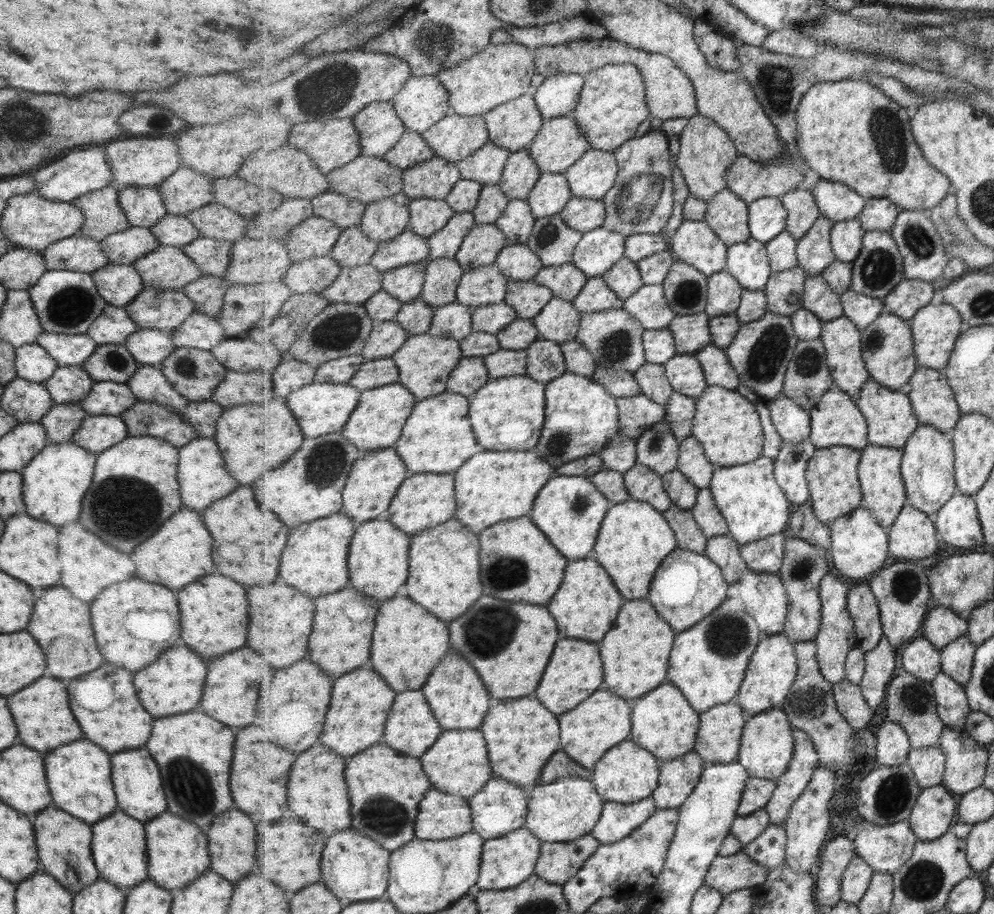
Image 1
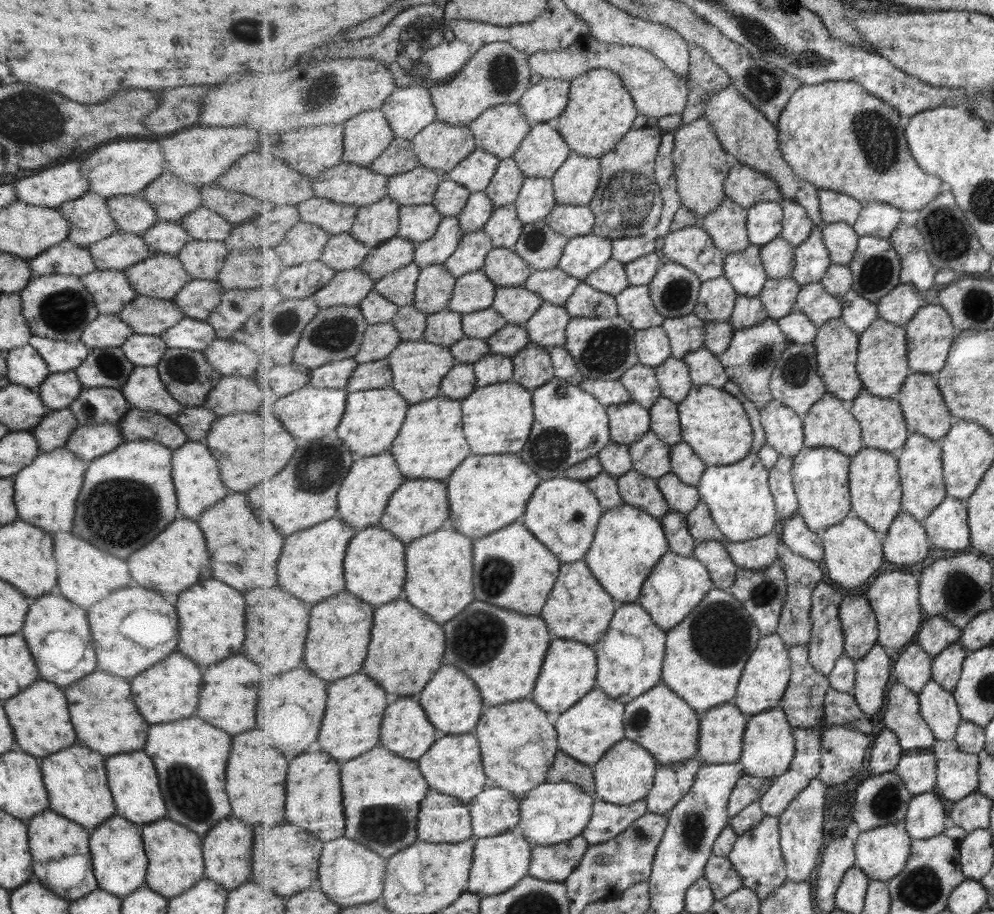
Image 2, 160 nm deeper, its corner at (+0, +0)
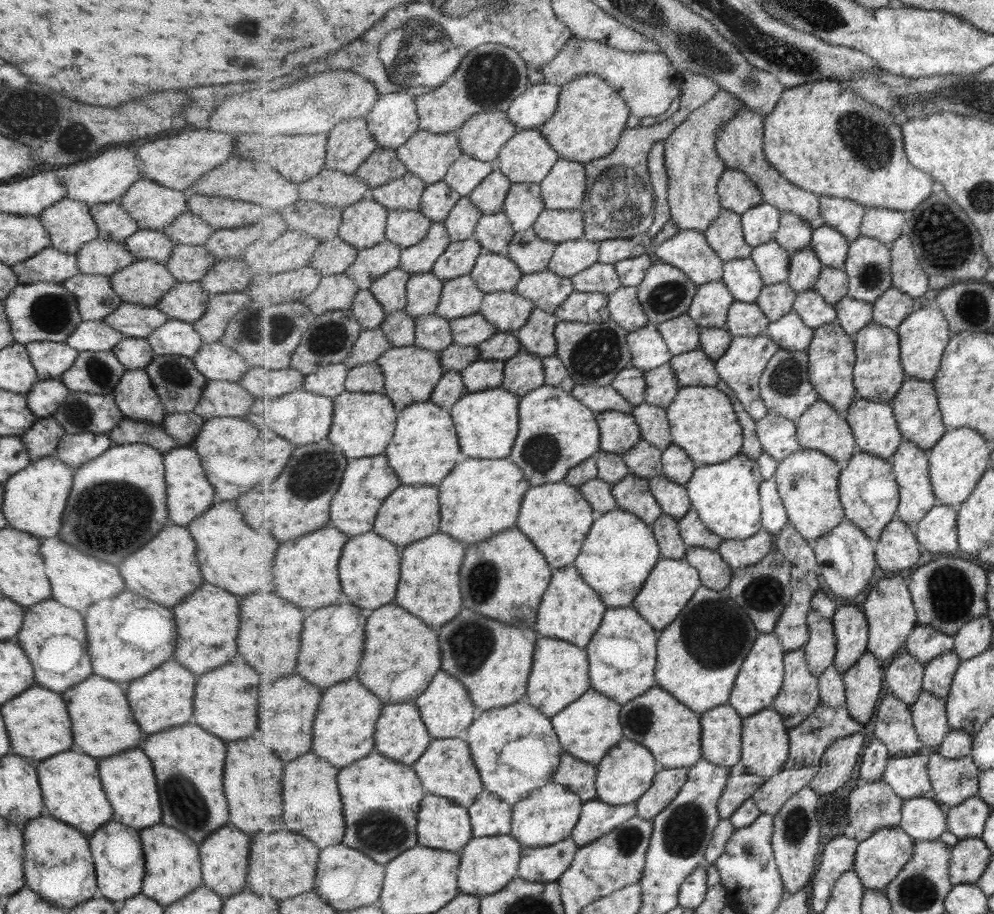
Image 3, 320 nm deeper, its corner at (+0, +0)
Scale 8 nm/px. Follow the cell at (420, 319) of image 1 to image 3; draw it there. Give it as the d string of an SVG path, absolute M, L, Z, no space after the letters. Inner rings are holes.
M406 309L392 312L380 325L393 347L413 346L416 341L417 322Z

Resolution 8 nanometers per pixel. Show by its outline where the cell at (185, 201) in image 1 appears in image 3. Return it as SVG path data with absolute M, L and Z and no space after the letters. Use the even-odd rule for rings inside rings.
M139 179L135 180L117 201L126 214L129 215L129 218L133 219L139 230L143 228L161 230L164 226L171 224L171 221L176 216L187 211L183 194L184 192L181 191L173 191L166 187L161 187L149 181L149 179Z

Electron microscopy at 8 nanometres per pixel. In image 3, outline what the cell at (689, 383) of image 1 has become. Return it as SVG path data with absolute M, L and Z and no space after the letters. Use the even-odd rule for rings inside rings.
M671 364L646 371L646 402L668 407L681 388Z

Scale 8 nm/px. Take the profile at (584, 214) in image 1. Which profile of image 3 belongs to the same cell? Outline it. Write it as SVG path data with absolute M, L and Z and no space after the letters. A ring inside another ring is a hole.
M545 209L532 226L539 238L549 242L563 243L583 239L586 232L586 219L583 211Z

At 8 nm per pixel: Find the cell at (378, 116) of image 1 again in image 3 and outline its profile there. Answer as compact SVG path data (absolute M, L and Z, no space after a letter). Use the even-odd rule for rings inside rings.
M367 118L341 122L330 132L324 168L355 175L377 147L379 143L369 130Z

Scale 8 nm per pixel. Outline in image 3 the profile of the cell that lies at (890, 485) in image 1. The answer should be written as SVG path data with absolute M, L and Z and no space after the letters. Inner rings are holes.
M855 452L849 462L843 465L839 486L847 520L862 527L867 537L877 545L884 530L898 516L900 486L894 466L889 460L877 455Z

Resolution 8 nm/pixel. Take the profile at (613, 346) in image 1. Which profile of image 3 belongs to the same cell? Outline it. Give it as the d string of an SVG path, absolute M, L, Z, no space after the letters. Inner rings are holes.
M612 318L603 323L560 321L554 333L558 339L556 354L566 363L576 384L609 386L619 372L631 366L633 361L628 341L630 332Z

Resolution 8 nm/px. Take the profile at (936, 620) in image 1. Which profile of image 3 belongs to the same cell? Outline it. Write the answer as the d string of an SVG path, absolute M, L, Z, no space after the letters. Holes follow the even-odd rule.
M930 624L915 627L908 638L905 651L913 654L919 662L929 664L940 654L954 650L955 637L937 630Z

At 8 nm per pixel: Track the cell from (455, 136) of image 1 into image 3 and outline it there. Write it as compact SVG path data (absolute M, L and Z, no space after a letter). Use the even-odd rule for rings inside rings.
M419 129L405 145L396 149L401 162L407 167L408 172L418 174L427 184L444 181L450 166L464 153L458 133L439 133Z

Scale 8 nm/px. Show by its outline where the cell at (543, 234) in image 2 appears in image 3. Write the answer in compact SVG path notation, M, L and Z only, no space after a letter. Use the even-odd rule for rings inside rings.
M535 229L518 231L510 242L508 257L518 263L523 274L548 270L558 243L539 238Z

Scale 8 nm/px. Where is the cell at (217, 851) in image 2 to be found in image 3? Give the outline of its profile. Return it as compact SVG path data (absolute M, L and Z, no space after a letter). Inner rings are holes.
M231 824L209 834L198 845L202 884L220 897L229 897L246 888L249 844L249 838L239 830L235 830Z

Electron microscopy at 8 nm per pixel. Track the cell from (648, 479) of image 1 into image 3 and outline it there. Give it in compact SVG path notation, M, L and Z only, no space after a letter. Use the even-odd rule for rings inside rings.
M630 473L613 485L613 493L617 498L619 509L639 515L651 526L664 513L658 499L650 491L649 478Z

